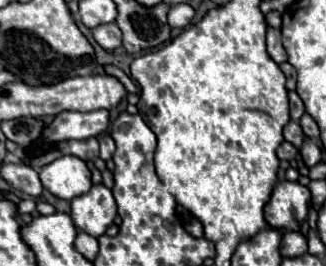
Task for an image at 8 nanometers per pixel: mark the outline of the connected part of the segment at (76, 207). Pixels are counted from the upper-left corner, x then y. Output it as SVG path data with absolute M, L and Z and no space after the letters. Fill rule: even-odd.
M93 184L89 192L71 200L71 218L77 228L101 236L117 216L117 202L105 184Z

